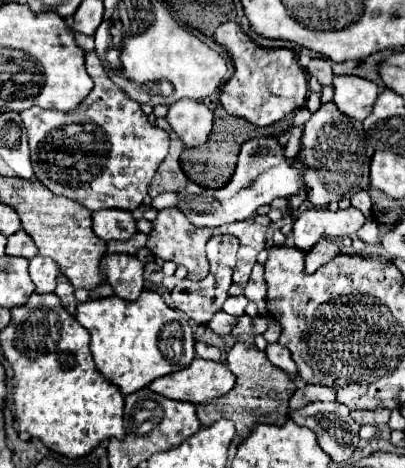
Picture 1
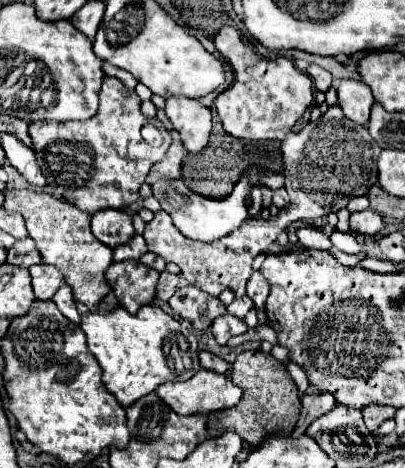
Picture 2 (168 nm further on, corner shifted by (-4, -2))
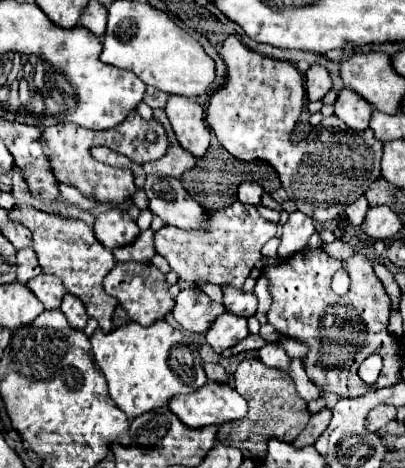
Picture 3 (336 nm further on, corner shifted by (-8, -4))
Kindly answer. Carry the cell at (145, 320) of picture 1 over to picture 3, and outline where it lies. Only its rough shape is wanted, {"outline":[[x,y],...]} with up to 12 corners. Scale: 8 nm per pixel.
{"outline":[[164,319],[90,341],[128,419],[208,381],[198,345]]}

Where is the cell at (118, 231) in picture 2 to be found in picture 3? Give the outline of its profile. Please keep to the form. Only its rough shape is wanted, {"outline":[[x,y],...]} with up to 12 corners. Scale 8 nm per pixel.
{"outline":[[126,211],[100,213],[96,239],[110,251],[132,243],[140,229]]}

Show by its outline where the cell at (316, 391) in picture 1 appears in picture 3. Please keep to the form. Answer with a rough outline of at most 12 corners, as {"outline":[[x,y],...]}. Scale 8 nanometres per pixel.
{"outline":[[328,407],[314,413],[308,427],[294,439],[298,447],[312,445],[332,419]]}

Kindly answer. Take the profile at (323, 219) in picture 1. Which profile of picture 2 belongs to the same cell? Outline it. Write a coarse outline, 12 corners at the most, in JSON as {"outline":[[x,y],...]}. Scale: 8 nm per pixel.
{"outline":[[366,209],[350,215],[350,227],[362,235],[384,229],[378,211]]}

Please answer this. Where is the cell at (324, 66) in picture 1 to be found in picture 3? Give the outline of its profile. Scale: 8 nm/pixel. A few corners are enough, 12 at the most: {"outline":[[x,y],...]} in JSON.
{"outline":[[326,67],[306,71],[306,95],[320,101],[332,89]]}

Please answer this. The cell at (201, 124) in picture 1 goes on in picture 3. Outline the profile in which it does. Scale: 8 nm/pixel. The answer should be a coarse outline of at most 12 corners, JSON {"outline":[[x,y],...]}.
{"outline":[[168,97],[178,143],[194,157],[210,145],[206,111],[194,99]]}

